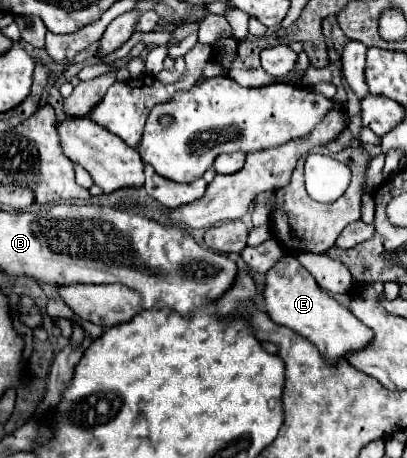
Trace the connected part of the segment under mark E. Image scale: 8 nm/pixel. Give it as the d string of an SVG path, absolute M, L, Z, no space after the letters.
M285 255L279 263L275 263L275 267L271 267L271 271L267 271L261 295L271 321L285 325L315 343L323 357L331 363L351 349L363 349L373 339L373 331L365 327L347 307L339 305L329 293L325 293L293 255Z

